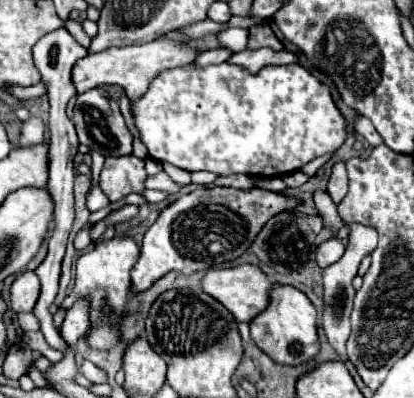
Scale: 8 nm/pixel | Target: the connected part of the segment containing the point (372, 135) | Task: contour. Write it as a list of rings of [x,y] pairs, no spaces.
[[[356,115],[356,121],[354,121],[354,131],[358,135],[362,135],[370,145],[376,145],[376,143],[382,143],[382,137],[378,135],[378,131],[374,129],[374,125],[362,117],[362,115]]]

